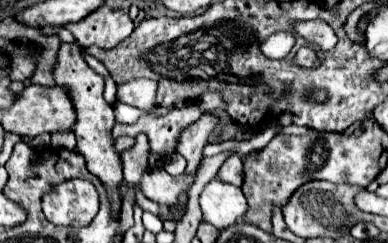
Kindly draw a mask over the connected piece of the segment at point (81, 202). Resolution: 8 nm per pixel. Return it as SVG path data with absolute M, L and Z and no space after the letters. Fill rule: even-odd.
M65 180L43 196L45 218L63 226L89 226L99 210L99 194L89 180Z

